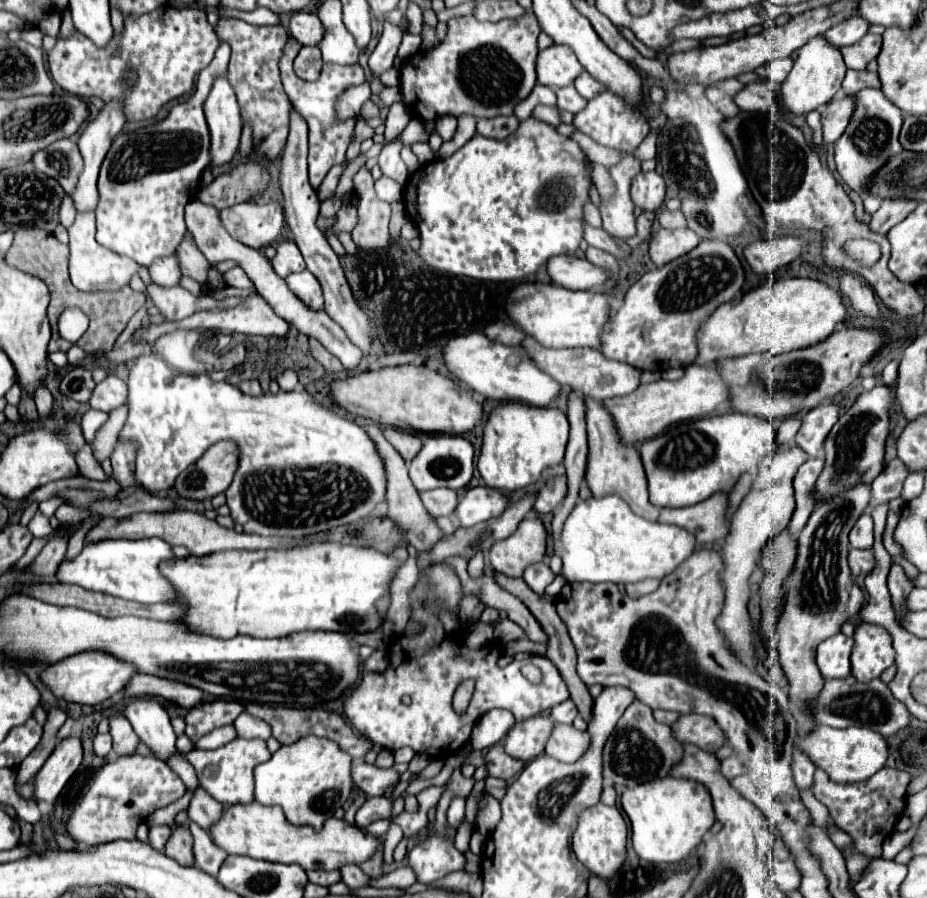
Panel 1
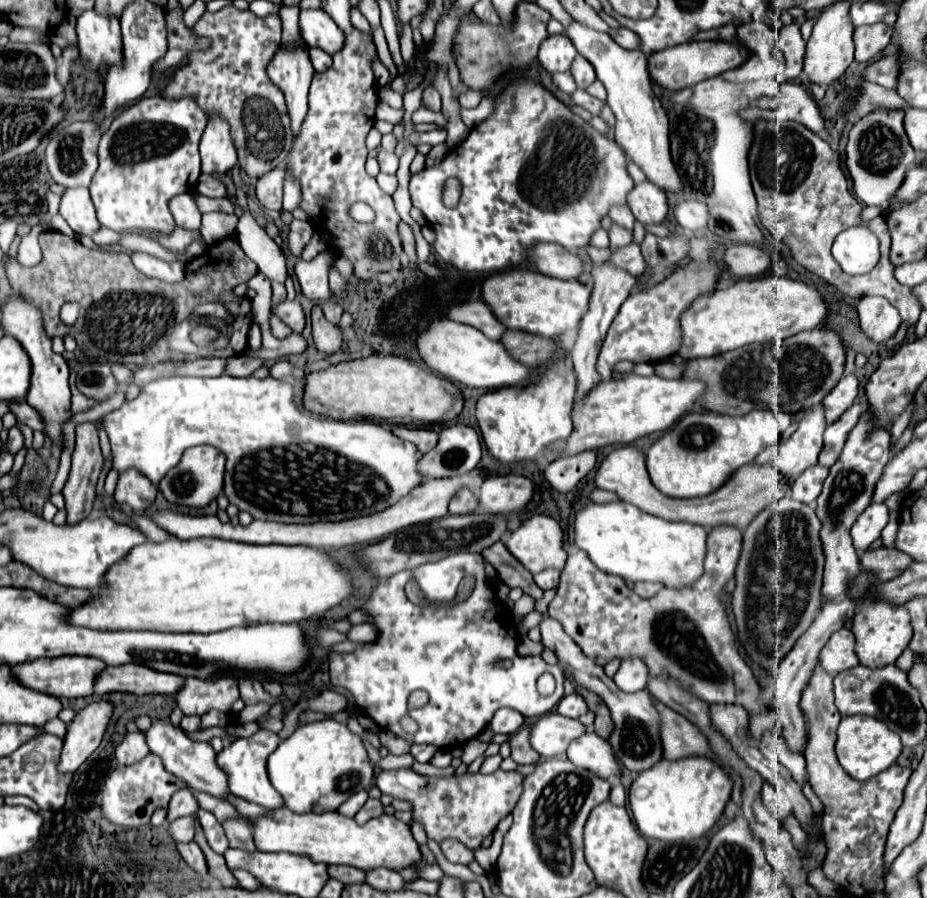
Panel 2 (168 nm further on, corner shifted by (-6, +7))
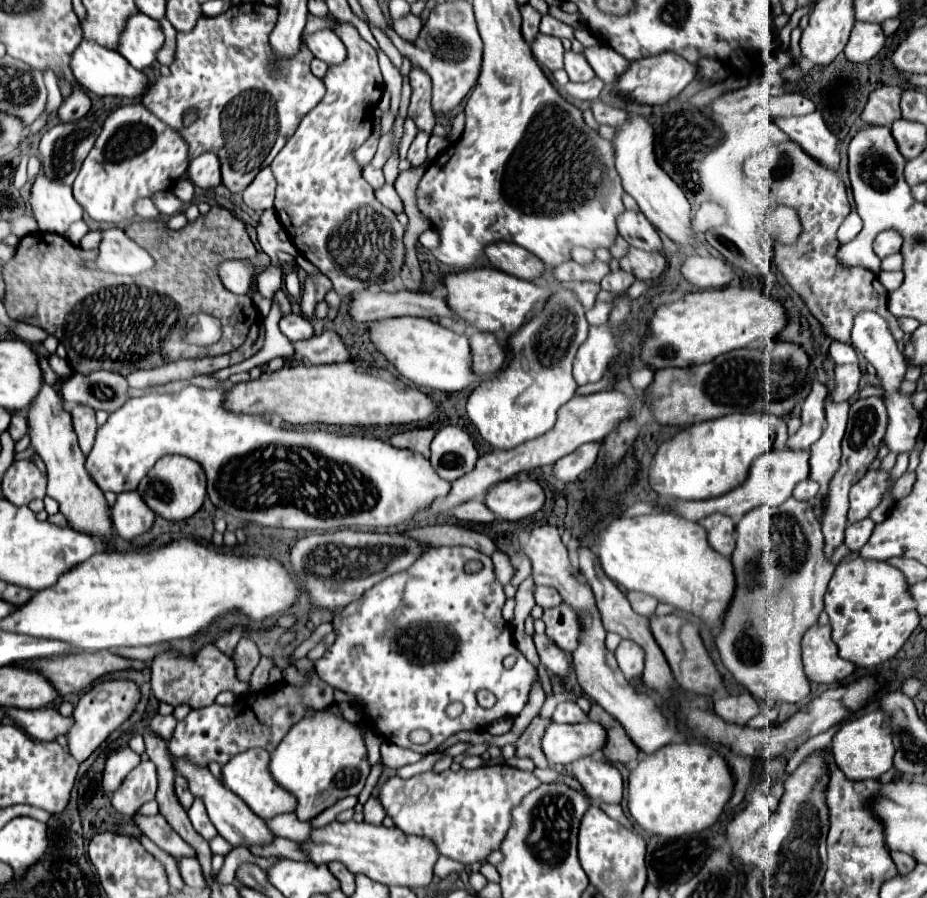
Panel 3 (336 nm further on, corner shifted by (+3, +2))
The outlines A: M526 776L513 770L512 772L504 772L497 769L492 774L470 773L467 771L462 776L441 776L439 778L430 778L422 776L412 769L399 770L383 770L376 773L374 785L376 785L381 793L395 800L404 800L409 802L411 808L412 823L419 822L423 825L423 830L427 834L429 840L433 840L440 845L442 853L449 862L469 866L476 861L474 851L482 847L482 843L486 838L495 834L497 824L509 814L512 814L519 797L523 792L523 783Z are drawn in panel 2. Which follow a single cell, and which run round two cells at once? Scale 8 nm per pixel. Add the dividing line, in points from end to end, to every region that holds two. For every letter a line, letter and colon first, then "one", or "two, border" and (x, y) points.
A: two, border (439, 844), (450, 838), (463, 843), (473, 851)

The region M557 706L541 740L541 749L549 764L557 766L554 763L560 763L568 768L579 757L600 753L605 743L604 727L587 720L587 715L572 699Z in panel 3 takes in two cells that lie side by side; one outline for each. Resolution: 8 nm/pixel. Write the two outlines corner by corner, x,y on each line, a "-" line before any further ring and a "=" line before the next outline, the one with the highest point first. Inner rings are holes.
572,699
557,706
551,721
560,724
576,724
587,720
587,715
578,707
576,701
=
590,720
576,724
551,721
541,740
541,749
551,766
566,765
579,757
600,753
604,748
605,729

